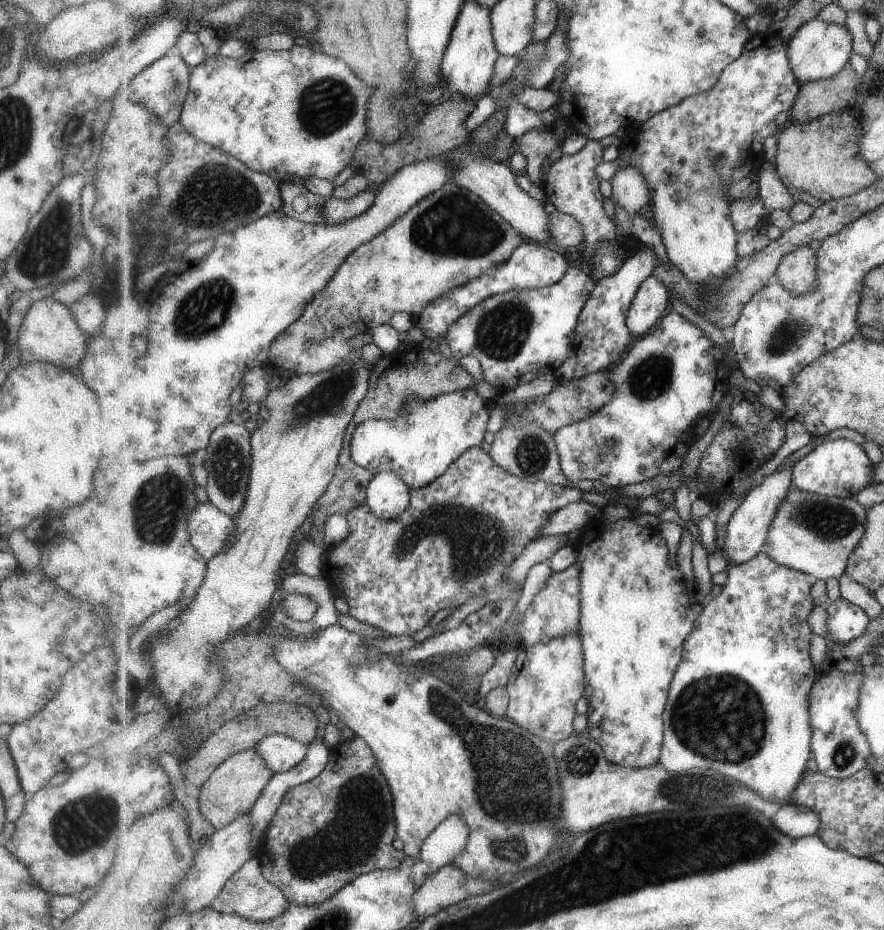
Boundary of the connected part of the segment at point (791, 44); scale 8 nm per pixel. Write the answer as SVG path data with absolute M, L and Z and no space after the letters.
M819 18L807 21L788 41L788 55L792 70L801 83L820 81L835 77L840 73L851 57L854 56L854 36L847 26L828 23Z

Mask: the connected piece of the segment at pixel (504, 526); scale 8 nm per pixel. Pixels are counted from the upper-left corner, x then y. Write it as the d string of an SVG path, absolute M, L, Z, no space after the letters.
M473 447L453 462L445 471L445 474L442 474L436 481L428 484L427 487L411 489L409 508L405 512L402 512L401 516L398 516L396 519L378 517L367 504L358 506L351 513L347 514L349 534L342 541L334 543L327 548L324 564L322 565L324 578L337 596L343 596L346 599L350 616L361 622L380 628L391 634L391 636L407 635L413 637L416 632L425 630L425 626L431 622L431 618L437 612L441 612L441 610L459 608L459 606L467 604L471 598L481 598L481 596L485 600L485 605L507 599L512 594L512 591L515 591L520 586L520 583L507 582L505 580L505 572L515 564L515 560L523 554L523 550L531 542L535 542L537 538L541 538L542 529L551 520L553 514L571 503L585 501L585 495L586 492L582 491L579 487L550 485L545 481L532 483L519 478L517 475L512 475L509 471L502 469L487 452L483 452L479 447Z

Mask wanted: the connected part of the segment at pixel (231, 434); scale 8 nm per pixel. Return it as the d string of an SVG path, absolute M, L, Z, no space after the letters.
M233 421L221 425L212 434L209 446L203 450L204 465L208 472L205 486L209 500L231 518L239 517L247 502L248 486L252 474L252 434L243 424Z

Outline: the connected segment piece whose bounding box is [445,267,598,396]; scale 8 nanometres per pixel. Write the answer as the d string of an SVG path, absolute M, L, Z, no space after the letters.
M569 267L557 284L536 289L510 290L486 298L448 330L445 340L452 356L458 359L474 356L481 364L484 380L496 388L497 396L510 390L509 387L527 384L537 376L555 376L561 365L573 354L580 314L592 297L597 281L594 274L585 274L581 268Z

